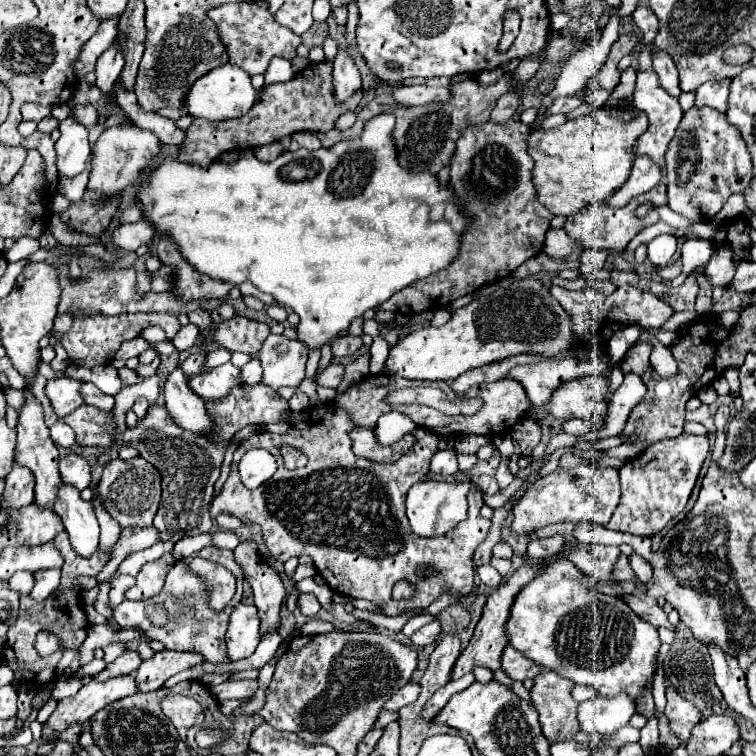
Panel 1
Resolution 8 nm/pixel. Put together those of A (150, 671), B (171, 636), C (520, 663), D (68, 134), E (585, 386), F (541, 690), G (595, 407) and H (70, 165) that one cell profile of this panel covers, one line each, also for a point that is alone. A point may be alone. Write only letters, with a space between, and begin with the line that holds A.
A
B
C
D H
E G
F

